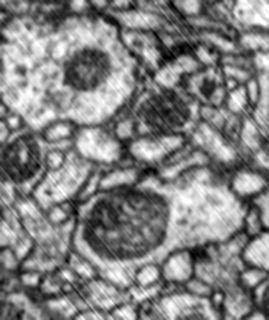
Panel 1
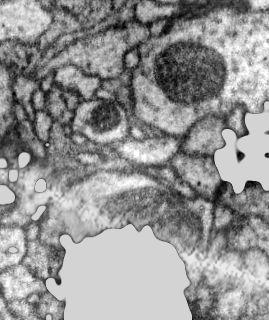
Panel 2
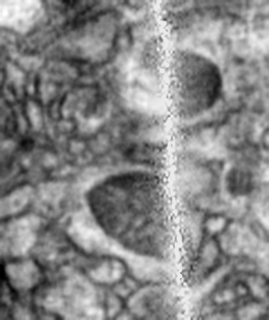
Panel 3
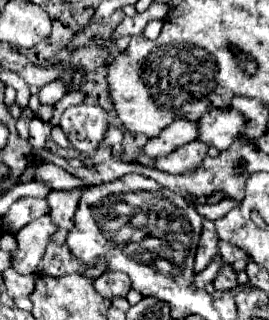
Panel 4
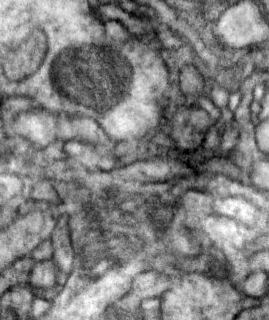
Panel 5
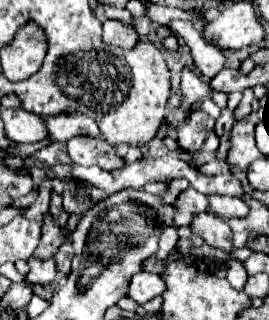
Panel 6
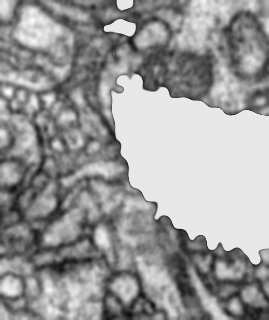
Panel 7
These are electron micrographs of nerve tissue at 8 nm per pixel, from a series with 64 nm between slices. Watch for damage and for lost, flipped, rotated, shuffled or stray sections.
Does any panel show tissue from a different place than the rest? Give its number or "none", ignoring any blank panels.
none

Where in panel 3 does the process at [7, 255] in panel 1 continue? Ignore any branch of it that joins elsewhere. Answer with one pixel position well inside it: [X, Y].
[241, 265]

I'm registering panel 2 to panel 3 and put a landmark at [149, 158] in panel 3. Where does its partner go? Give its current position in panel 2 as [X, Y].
[155, 174]

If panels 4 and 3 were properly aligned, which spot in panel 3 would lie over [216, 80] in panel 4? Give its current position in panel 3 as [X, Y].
[217, 92]

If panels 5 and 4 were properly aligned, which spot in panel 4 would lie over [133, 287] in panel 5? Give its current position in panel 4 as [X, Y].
[135, 287]

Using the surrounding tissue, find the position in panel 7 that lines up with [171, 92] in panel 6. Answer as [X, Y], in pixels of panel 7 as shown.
[97, 92]

